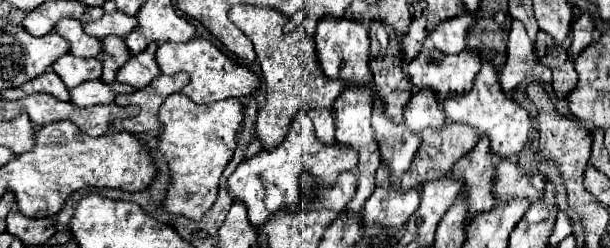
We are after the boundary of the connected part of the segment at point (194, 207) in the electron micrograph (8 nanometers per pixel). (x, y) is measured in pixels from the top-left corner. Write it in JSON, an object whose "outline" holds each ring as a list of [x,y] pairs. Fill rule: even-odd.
{"outline":[[[173,93],[159,109],[163,131],[159,135],[159,151],[165,155],[171,169],[171,185],[165,197],[169,213],[201,219],[217,199],[219,179],[237,147],[235,137],[243,127],[243,103],[225,99],[207,105],[193,103],[183,93]]]}

